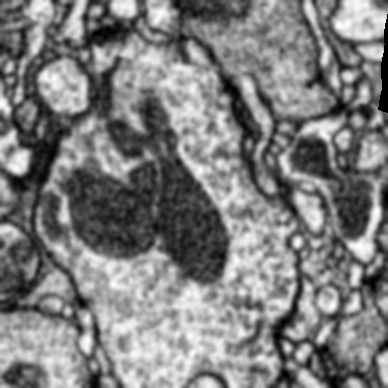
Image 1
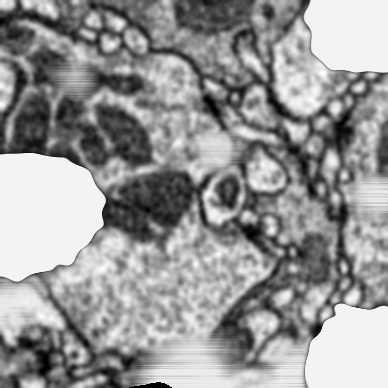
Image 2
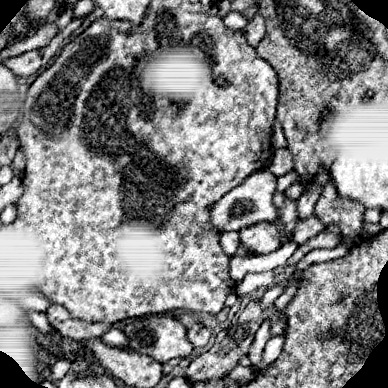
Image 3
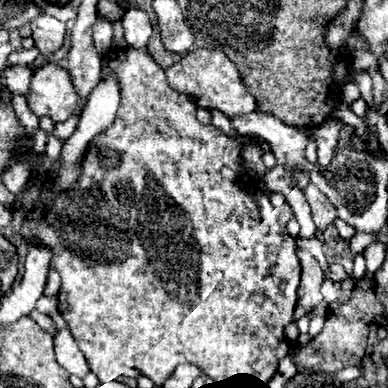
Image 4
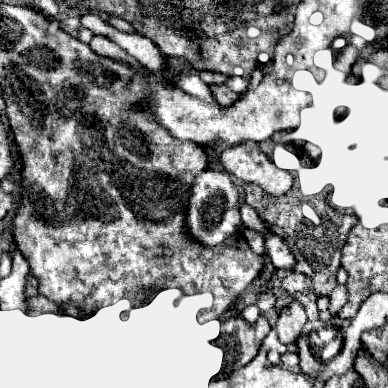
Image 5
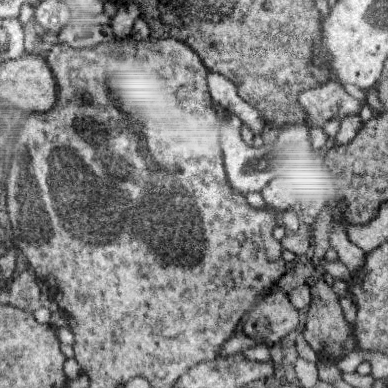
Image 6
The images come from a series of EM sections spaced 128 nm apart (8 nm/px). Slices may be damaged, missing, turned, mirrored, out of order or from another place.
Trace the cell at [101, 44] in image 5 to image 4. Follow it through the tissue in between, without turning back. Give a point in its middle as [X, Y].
[137, 24]

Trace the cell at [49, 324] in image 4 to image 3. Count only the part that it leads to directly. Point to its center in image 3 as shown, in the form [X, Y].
[1, 153]

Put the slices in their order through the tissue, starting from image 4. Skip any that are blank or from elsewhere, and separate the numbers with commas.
4, 1, 6, 3, 2, 5

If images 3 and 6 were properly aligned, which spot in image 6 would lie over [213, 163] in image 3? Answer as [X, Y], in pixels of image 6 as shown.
[189, 158]

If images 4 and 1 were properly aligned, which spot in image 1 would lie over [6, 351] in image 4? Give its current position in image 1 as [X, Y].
[33, 344]

